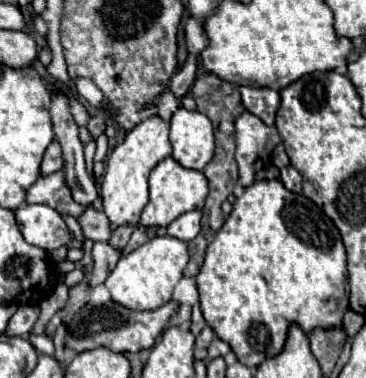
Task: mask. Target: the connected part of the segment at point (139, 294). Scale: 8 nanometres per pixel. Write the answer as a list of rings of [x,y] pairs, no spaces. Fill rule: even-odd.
[[[157,236],[139,246],[137,250],[119,258],[115,270],[105,280],[105,288],[111,292],[113,302],[125,308],[155,310],[171,300],[173,288],[183,278],[187,262],[189,262],[189,252],[185,242],[171,236]]]

